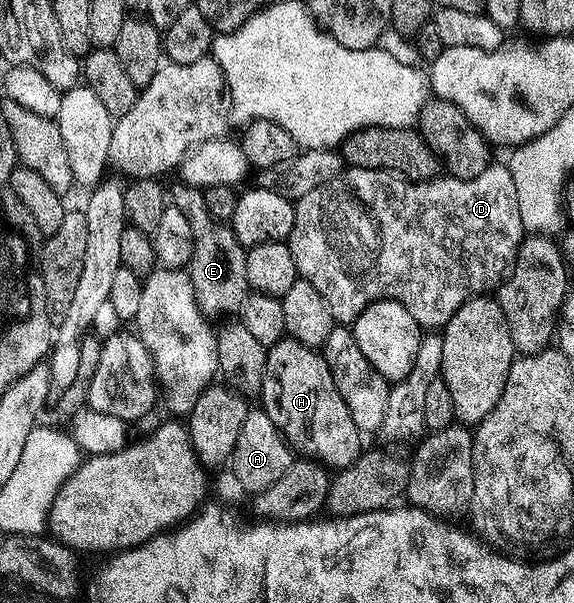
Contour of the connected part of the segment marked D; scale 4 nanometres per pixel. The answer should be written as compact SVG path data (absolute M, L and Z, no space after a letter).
M490 164L483 172L479 172L479 176L471 180L438 176L423 182L402 178L400 174L392 170L372 170L351 166L342 169L341 174L335 176L335 180L327 180L327 184L319 184L319 188L307 192L307 196L296 199L293 211L295 212L295 224L291 228L287 241L291 248L291 257L295 259L295 268L298 275L307 279L319 291L319 296L327 300L327 308L331 308L331 316L337 324L351 324L370 304L377 302L380 298L390 298L403 304L403 308L407 308L407 312L415 316L415 320L422 328L444 328L451 320L451 316L459 312L459 308L467 299L496 291L501 286L508 278L513 265L516 264L517 253L527 237L527 232L523 228L523 220L519 216L515 180L511 180L511 172L505 164L501 166Z

